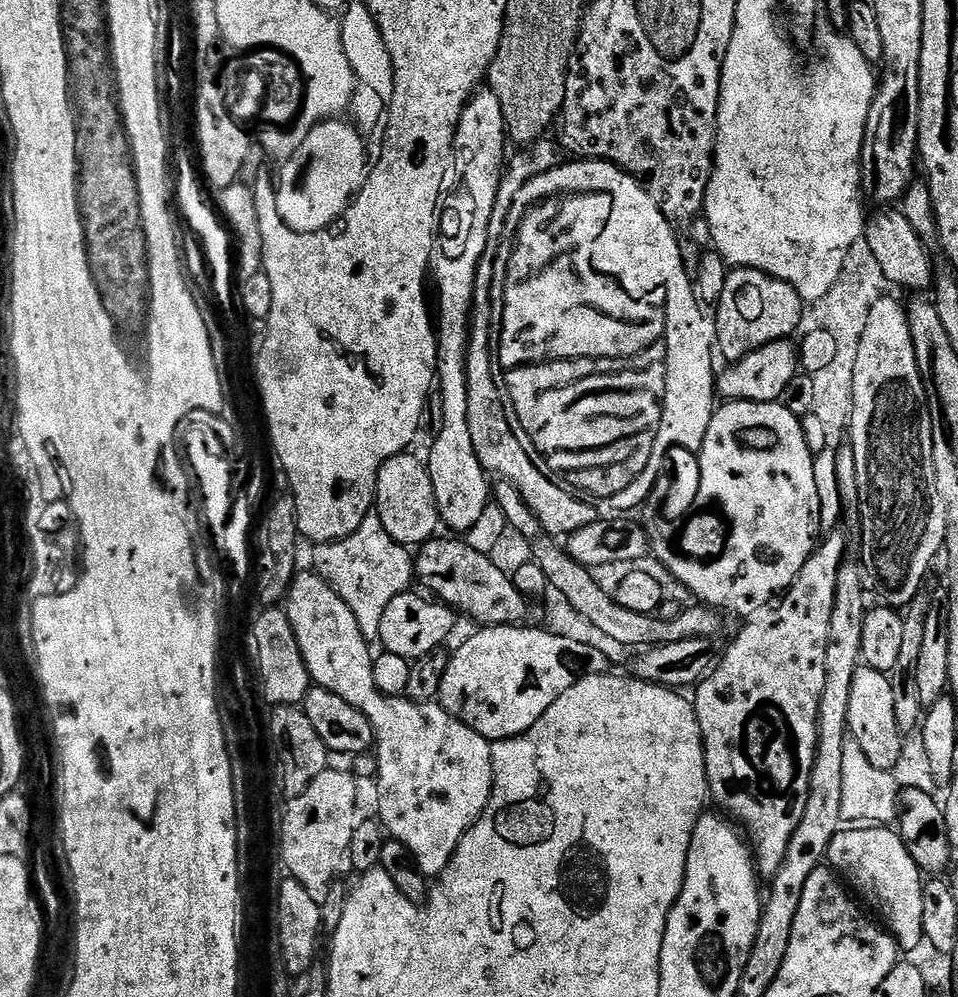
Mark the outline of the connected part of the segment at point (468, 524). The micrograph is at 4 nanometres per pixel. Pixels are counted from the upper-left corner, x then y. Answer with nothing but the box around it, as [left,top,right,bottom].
[426,90,506,534]

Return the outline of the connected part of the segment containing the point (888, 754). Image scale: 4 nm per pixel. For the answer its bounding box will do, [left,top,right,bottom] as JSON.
[848,666,905,772]

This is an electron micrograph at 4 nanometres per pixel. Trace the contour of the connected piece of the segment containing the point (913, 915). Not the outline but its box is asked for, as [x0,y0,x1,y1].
[826,826,926,953]

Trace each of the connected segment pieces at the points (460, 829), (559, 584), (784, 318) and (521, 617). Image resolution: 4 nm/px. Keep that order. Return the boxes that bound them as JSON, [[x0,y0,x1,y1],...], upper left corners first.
[[286,571,494,878],[494,480,721,649],[714,268,805,362],[414,538,529,626]]

